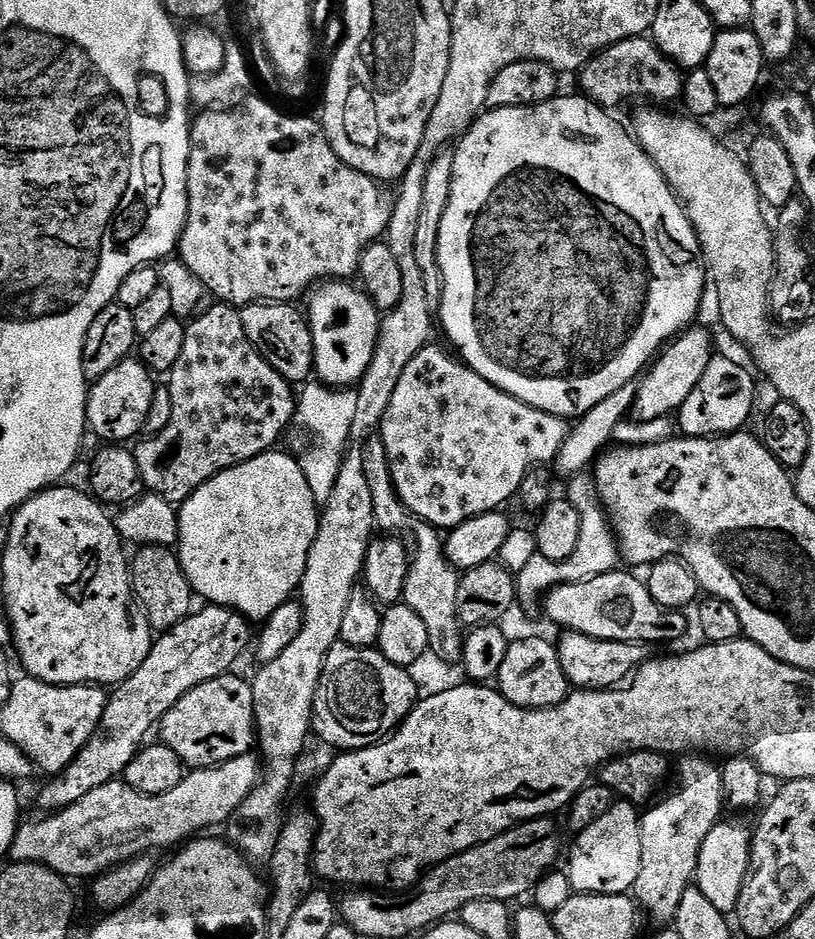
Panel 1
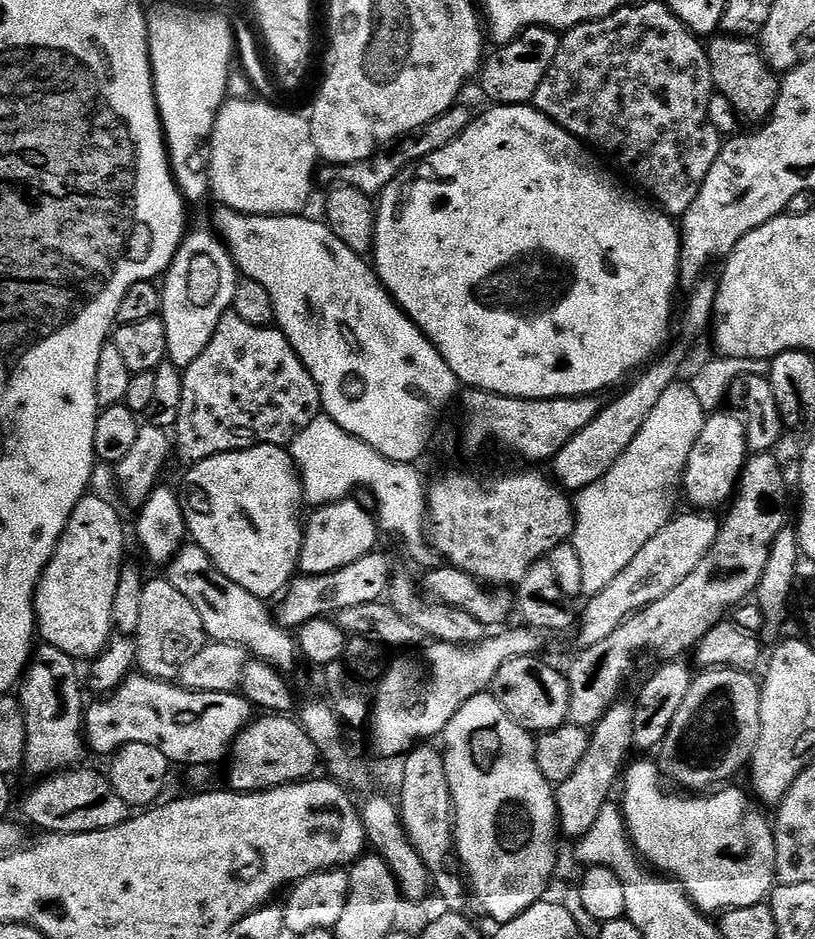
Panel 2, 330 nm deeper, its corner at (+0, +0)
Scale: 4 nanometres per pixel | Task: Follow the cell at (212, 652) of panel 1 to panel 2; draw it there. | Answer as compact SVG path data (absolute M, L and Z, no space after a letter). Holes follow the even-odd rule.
M374 550L358 558L358 562L342 570L334 570L325 576L297 575L283 593L279 601L280 609L275 609L274 615L281 628L295 630L306 622L347 610L350 606L362 606L366 602L384 600L393 575L391 562L380 553L380 550Z

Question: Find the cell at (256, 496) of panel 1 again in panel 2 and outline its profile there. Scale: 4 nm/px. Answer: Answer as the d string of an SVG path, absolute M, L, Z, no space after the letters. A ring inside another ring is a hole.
M259 444L253 448L243 448L240 452L223 452L217 456L211 456L202 462L191 465L187 471L188 473L184 476L184 489L181 487L178 495L184 511L184 527L191 543L206 550L210 562L214 562L214 566L218 566L218 570L222 570L222 574L226 574L226 578L230 578L230 582L238 582L238 586L242 586L242 590L250 590L250 594L254 594L265 602L271 601L271 596L279 597L297 575L300 547L304 541L304 524L302 516L300 520L300 507L305 507L306 501L304 488L300 484L300 473L296 471L296 463L292 461L291 451L278 444Z

